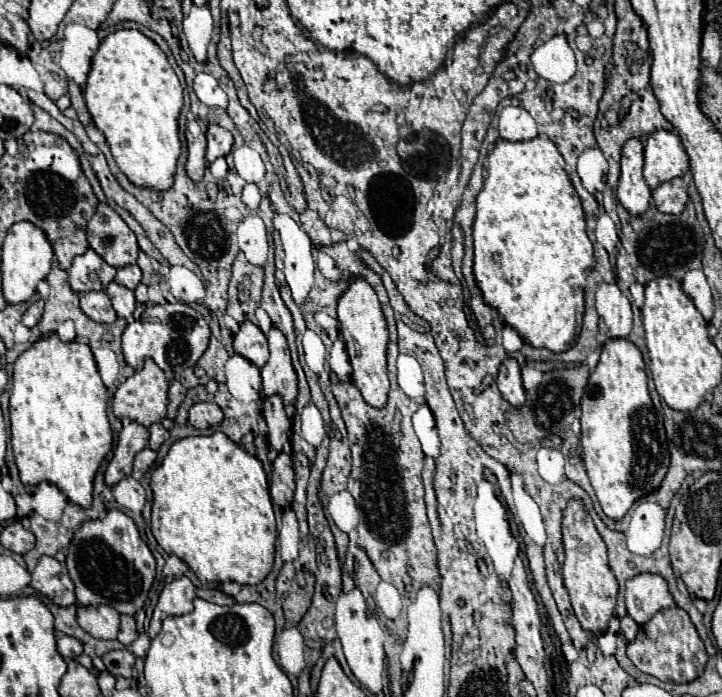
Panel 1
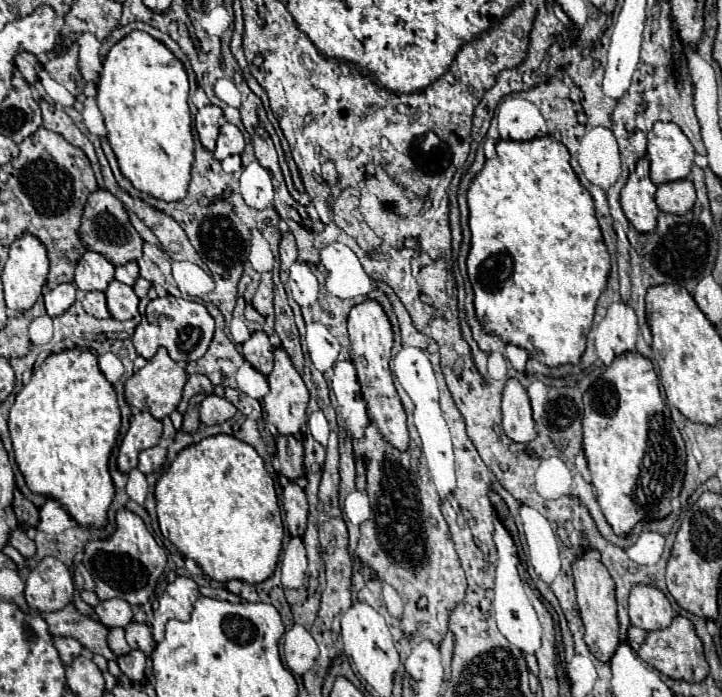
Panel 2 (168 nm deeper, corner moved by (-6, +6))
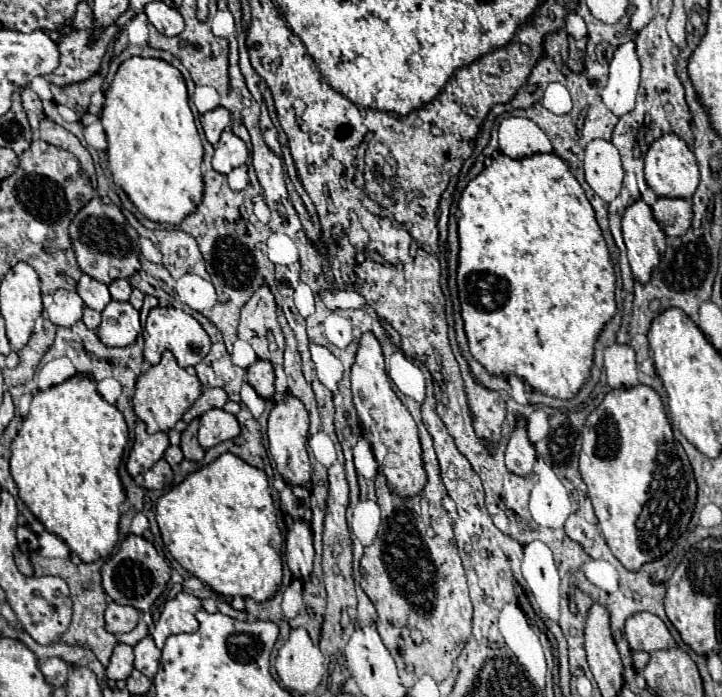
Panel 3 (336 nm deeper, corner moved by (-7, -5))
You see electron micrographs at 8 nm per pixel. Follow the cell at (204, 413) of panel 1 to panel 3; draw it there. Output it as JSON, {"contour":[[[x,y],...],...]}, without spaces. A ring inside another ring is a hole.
{"contour":[[[212,409],[200,417],[198,443],[204,449],[216,447],[218,443],[234,439],[238,435],[240,435],[240,425],[236,417],[232,413],[226,413],[224,409]]]}

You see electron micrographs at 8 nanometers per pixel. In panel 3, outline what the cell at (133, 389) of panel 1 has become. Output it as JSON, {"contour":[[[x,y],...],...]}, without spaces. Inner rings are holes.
{"contour":[[[166,351],[162,353],[162,361],[158,365],[152,365],[146,373],[138,377],[132,407],[134,407],[134,413],[146,423],[148,433],[170,431],[200,395],[202,395],[200,379],[196,375],[190,375],[186,369],[182,369],[176,363],[176,357],[170,351]]]}

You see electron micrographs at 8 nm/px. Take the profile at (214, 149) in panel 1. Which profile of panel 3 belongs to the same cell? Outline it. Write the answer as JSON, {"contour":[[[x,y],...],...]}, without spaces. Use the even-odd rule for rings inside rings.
{"contour":[[[228,127],[218,145],[216,145],[216,151],[214,151],[214,159],[212,159],[212,167],[222,173],[222,175],[228,175],[232,169],[240,167],[242,163],[246,163],[248,159],[248,149],[244,145],[244,141],[240,137],[236,137],[232,133],[232,129]]]}

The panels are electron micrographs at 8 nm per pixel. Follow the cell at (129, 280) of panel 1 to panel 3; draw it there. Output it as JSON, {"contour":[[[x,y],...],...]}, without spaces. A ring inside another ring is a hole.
{"contour":[[[116,279],[116,281],[112,281],[108,285],[108,291],[110,291],[112,299],[116,299],[116,301],[128,301],[132,287],[130,287],[130,283],[126,279]]]}

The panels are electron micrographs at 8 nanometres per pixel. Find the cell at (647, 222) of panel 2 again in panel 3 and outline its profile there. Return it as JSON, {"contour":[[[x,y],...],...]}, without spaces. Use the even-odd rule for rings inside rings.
{"contour":[[[642,199],[626,209],[622,217],[622,237],[634,279],[638,283],[648,283],[664,255],[666,235],[652,217],[652,209]]]}

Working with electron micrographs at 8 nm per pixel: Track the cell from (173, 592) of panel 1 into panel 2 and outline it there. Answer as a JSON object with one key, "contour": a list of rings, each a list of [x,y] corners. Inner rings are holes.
{"contour":[[[177,576],[163,592],[159,598],[159,608],[155,612],[155,622],[151,626],[153,638],[157,642],[163,640],[165,636],[165,624],[175,618],[175,620],[189,620],[193,612],[193,604],[199,598],[199,586],[195,584],[193,578],[189,576]]]}

